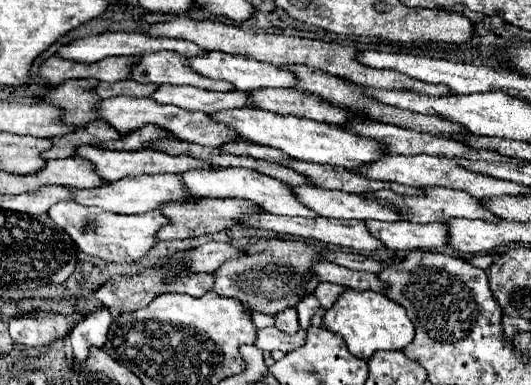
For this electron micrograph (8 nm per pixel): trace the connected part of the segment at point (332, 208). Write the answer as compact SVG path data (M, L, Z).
M296 186L294 194L298 200L314 210L320 216L338 218L338 220L384 220L398 222L404 220L396 210L388 210L388 206L380 206L380 202L372 202L368 194L348 194L340 190L324 190L318 186Z

